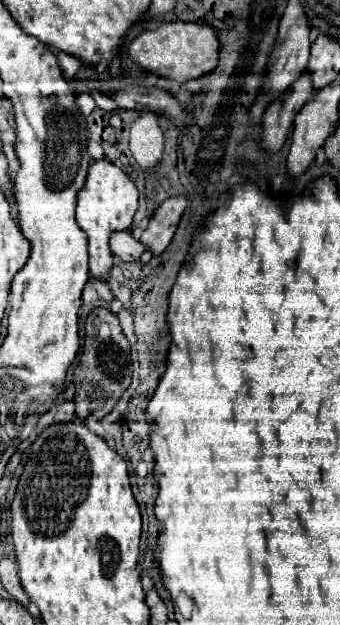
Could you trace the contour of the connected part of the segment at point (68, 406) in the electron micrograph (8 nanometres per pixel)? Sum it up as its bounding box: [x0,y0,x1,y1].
[54,401,74,421]

